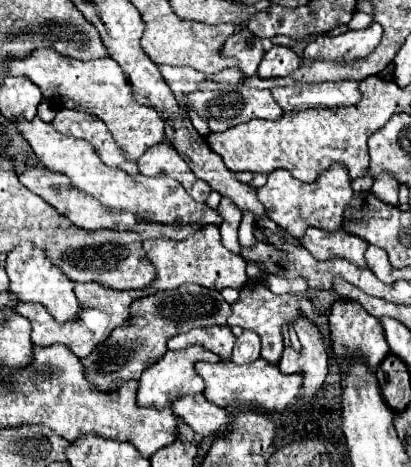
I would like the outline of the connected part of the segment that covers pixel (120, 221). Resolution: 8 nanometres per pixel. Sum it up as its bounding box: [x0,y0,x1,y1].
[18,168,198,240]

